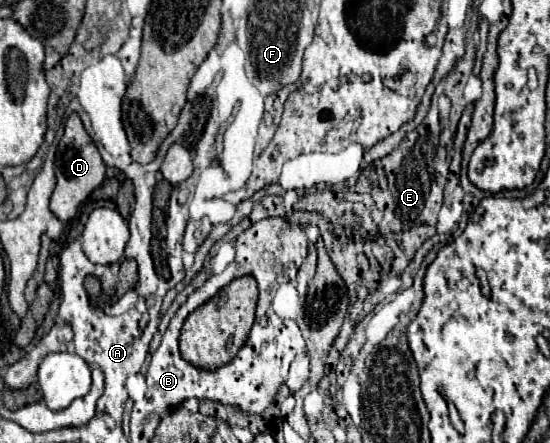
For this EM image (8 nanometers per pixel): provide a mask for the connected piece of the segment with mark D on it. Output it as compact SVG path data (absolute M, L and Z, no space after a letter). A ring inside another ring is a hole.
M71 114L67 124L65 124L65 134L59 142L59 150L57 150L57 186L53 190L51 196L51 212L61 220L61 222L71 222L81 206L81 202L103 184L105 180L105 164L93 144L93 140L89 138L89 134L85 132L81 118L77 114Z

